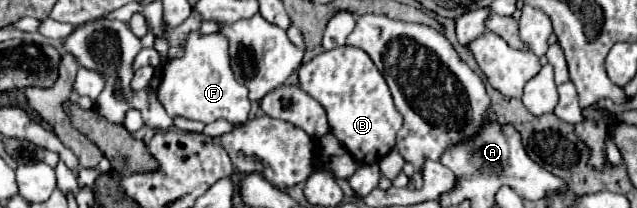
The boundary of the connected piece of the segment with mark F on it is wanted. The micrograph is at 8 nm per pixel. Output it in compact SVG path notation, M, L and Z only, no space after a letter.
M199 29L187 35L187 41L183 43L183 57L169 59L163 67L157 99L171 117L187 117L203 123L213 123L217 119L245 123L251 107L247 87L233 75L227 37L221 31L205 35Z

